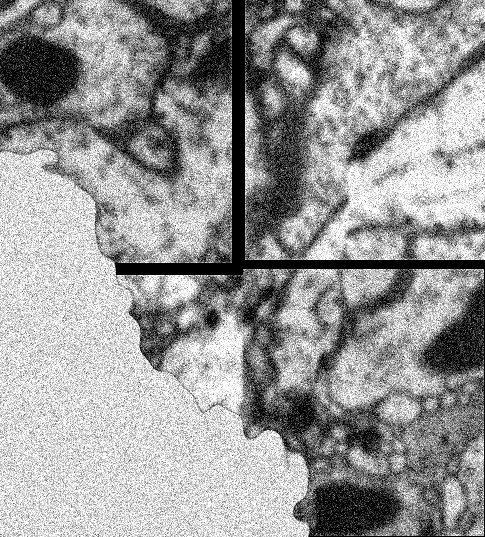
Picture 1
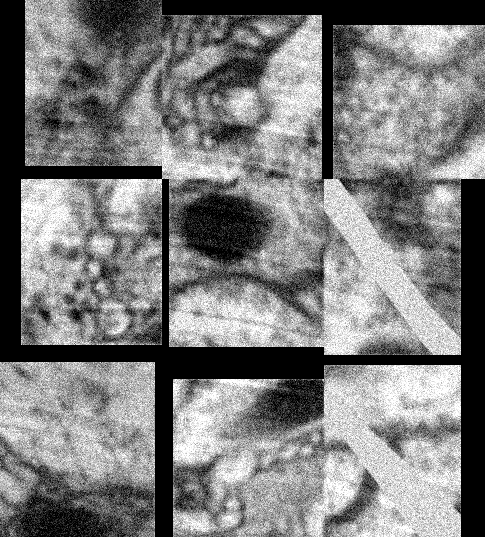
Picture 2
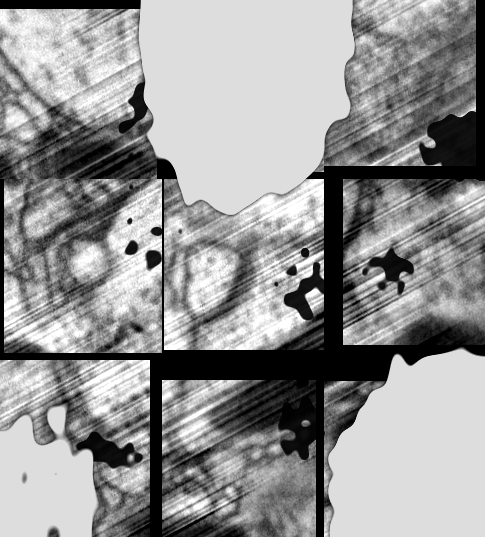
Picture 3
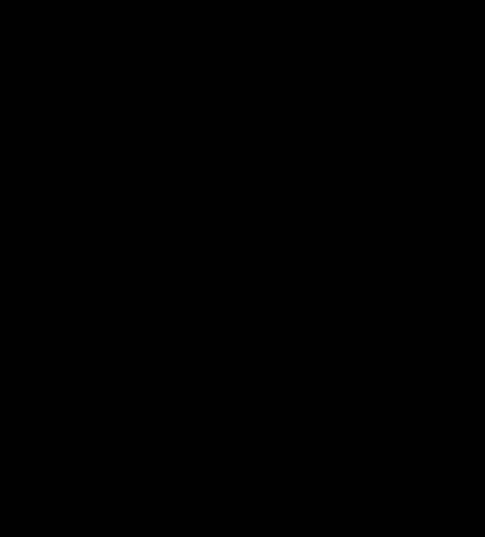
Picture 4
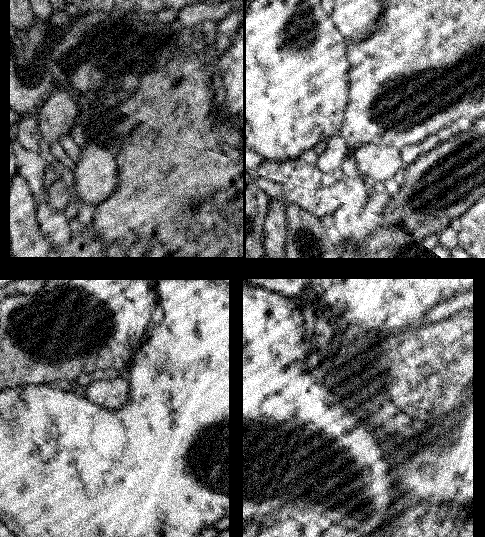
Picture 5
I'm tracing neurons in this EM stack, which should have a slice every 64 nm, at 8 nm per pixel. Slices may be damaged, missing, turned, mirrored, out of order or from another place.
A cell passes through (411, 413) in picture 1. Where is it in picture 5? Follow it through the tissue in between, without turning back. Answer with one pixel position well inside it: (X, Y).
(379, 162)

